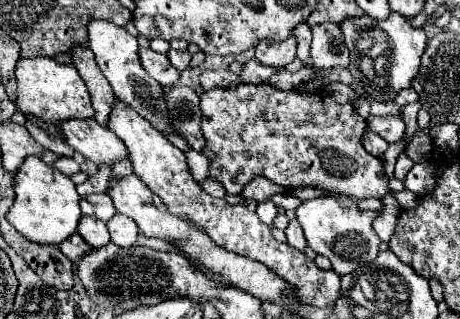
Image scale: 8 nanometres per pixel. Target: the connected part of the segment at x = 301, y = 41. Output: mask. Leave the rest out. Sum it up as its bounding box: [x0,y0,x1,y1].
[293,22,311,64]

